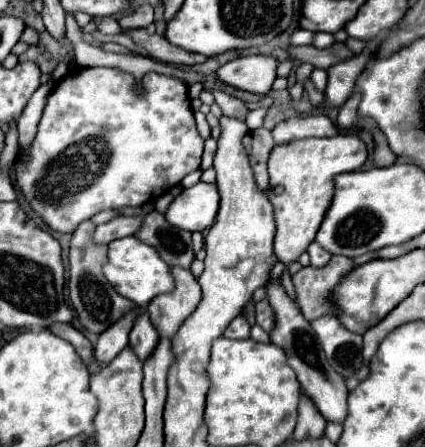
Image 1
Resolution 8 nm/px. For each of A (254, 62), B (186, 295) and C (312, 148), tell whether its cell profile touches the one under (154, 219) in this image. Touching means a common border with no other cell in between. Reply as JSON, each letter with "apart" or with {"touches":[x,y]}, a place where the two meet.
{"A":"apart","B":{"touches":[181,268]},"C":"apart"}

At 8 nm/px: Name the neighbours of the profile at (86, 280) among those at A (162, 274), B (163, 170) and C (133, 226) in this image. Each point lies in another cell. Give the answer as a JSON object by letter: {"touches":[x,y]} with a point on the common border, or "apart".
{"A":{"touches":[110,282]},"B":{"touches":[79,224]},"C":{"touches":[94,239]}}

